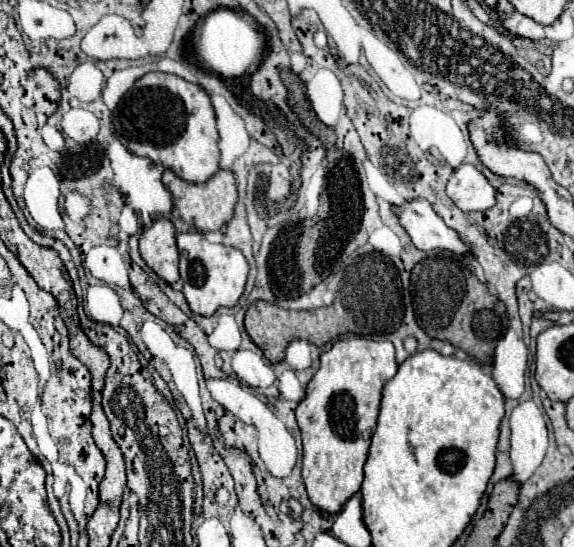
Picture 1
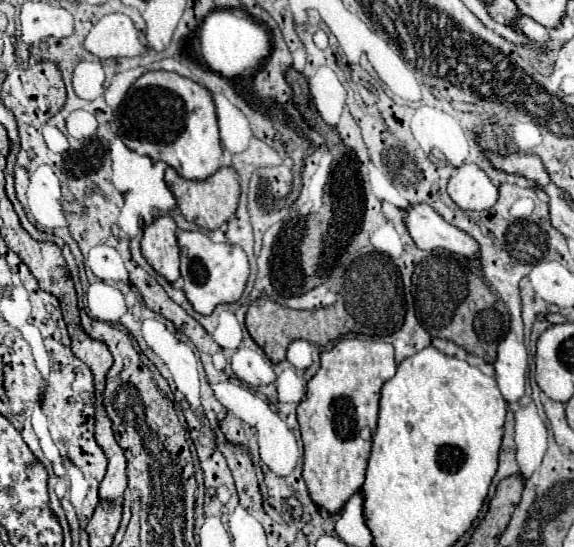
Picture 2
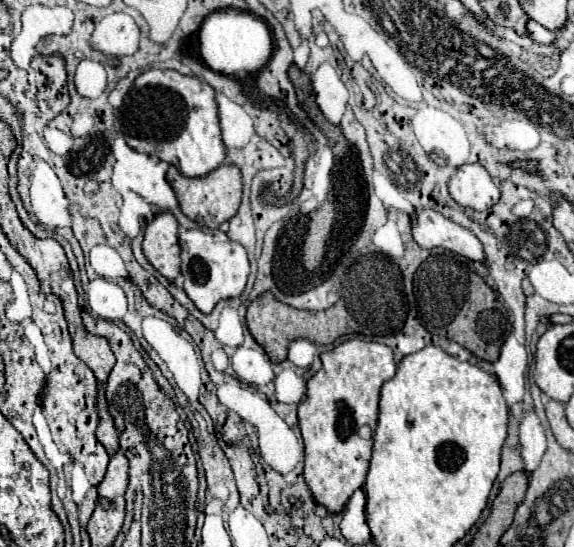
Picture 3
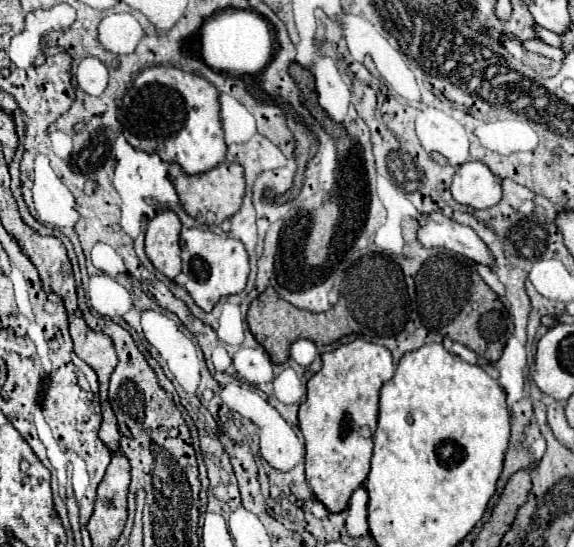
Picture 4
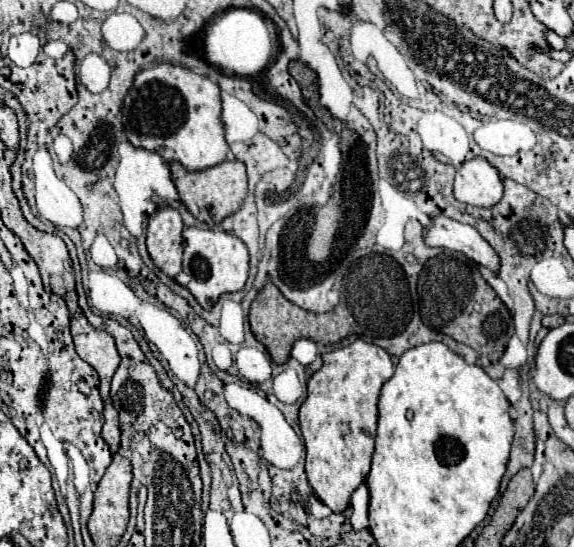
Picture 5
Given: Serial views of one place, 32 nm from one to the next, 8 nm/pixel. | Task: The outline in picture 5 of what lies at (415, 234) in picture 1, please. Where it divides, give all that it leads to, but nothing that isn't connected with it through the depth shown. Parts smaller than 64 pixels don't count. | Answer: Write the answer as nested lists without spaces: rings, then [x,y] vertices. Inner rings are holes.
[[[446,216],[432,218],[434,226],[426,230],[426,244],[428,246],[442,246],[454,252],[464,252],[470,260],[486,266],[492,274],[500,270],[500,256],[496,250],[478,234],[478,230],[470,224],[456,222]]]

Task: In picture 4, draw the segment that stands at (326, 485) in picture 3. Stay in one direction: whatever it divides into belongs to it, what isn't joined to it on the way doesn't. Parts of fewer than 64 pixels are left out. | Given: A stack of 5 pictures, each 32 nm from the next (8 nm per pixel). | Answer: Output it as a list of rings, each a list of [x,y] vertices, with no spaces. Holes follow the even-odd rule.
[[[362,337],[344,344],[332,352],[322,354],[322,370],[308,380],[306,402],[300,404],[300,430],[306,440],[306,480],[314,496],[330,510],[342,512],[356,488],[360,488],[370,472],[372,434],[378,420],[378,394],[386,380],[394,376],[394,362],[390,350],[380,344],[372,344]]]

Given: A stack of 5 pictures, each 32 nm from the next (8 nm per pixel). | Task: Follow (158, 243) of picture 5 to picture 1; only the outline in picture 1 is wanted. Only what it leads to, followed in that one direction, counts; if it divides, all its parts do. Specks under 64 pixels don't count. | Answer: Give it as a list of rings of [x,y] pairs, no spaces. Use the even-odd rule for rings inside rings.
[[[158,218],[150,228],[144,228],[140,238],[140,254],[146,264],[168,284],[174,284],[180,278],[176,230],[168,218]]]

